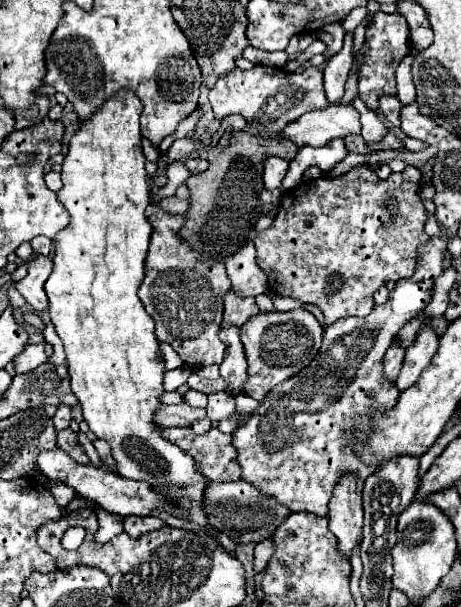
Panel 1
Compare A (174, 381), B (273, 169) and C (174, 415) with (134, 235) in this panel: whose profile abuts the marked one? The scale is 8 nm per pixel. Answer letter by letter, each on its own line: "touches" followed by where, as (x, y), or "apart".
A: touches (161, 381)
B: apart
C: touches (153, 420)

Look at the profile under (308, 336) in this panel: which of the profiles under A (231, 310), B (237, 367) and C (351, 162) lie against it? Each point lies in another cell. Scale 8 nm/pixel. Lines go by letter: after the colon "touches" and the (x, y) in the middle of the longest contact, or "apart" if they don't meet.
A: touches (248, 319)
B: touches (245, 359)
C: apart

